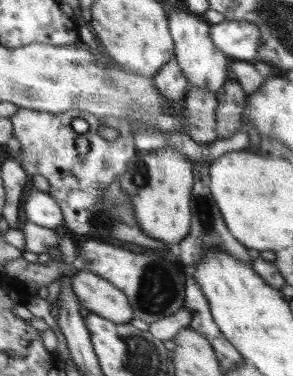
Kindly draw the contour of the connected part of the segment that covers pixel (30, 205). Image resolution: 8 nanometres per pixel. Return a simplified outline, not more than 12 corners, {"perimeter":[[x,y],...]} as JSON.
{"perimeter":[[32,186],[25,197],[28,221],[44,228],[64,225],[55,200]]}

